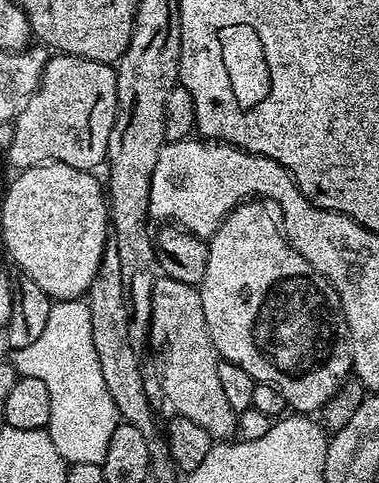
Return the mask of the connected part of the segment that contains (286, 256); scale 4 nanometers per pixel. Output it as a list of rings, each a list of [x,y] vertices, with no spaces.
[[[268,202],[238,203],[207,242],[207,273],[203,273],[199,290],[207,333],[218,356],[251,373],[254,383],[279,389],[294,412],[320,412],[322,405],[350,378],[353,369],[349,326],[337,290],[289,244]]]

